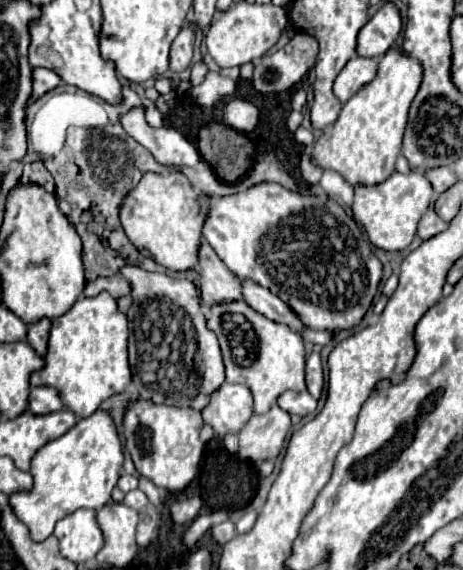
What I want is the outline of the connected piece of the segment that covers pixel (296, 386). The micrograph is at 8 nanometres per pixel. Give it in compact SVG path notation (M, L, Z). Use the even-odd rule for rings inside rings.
M231 301L231 303L217 303L209 307L207 327L217 335L223 363L225 363L225 381L227 383L243 383L251 389L255 399L255 413L267 413L277 397L287 391L305 391L305 345L299 333L293 333L285 323L275 323L265 315L253 311L245 301Z

